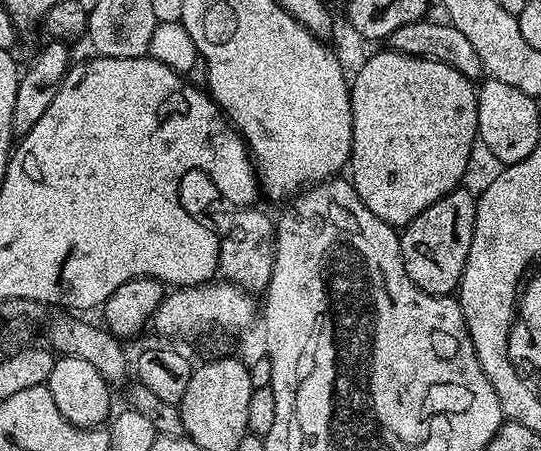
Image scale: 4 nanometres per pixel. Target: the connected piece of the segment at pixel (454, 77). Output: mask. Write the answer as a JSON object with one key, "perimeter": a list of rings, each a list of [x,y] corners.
{"perimeter":[[[384,49],[376,55],[371,55],[359,67],[359,72],[353,75],[349,86],[351,89],[351,112],[353,113],[353,141],[351,142],[351,161],[349,164],[349,181],[355,186],[355,192],[359,194],[359,200],[381,221],[385,221],[396,229],[406,228],[418,215],[425,213],[433,201],[445,197],[456,187],[464,182],[463,174],[471,163],[471,150],[477,147],[478,132],[478,101],[476,99],[476,88],[472,80],[469,80],[457,69],[443,64],[439,60],[422,59],[419,56],[407,56],[392,49]]]}

